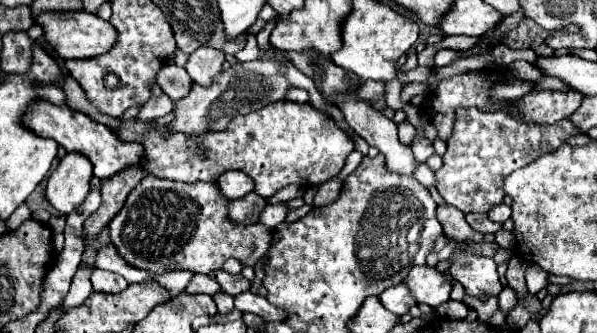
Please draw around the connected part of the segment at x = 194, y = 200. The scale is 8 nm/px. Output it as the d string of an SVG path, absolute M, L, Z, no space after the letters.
M147 174L127 196L125 206L109 220L109 236L119 256L149 274L191 270L209 274L225 260L237 258L243 266L255 266L273 240L265 224L235 224L227 216L229 200L215 182L173 182Z

